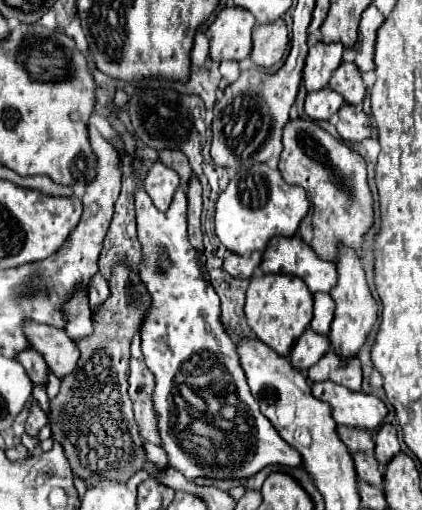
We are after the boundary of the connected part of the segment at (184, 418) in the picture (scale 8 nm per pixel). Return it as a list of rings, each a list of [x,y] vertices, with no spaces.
[[[179,187],[172,199],[172,202],[165,212],[159,212],[153,204],[151,198],[147,196],[145,190],[139,190],[135,194],[135,208],[137,208],[137,236],[141,242],[141,250],[143,250],[143,262],[139,266],[139,276],[141,280],[147,284],[147,290],[153,296],[153,306],[151,312],[147,314],[147,320],[141,328],[141,350],[145,356],[145,364],[147,368],[153,372],[155,376],[155,392],[153,392],[153,404],[155,404],[155,412],[159,416],[159,432],[163,434],[163,448],[169,456],[169,464],[179,470],[187,480],[193,480],[197,476],[209,476],[209,478],[247,478],[253,476],[255,472],[259,472],[263,466],[269,464],[285,464],[285,466],[297,466],[301,464],[301,456],[299,452],[295,452],[295,448],[291,448],[273,428],[273,424],[259,412],[259,404],[255,402],[255,398],[249,392],[247,380],[245,380],[245,372],[239,364],[239,354],[237,354],[237,346],[233,342],[233,338],[225,332],[223,324],[221,324],[221,310],[219,310],[219,296],[215,294],[207,274],[203,278],[203,254],[197,252],[191,244],[189,244],[187,231],[187,196],[186,189]]]

